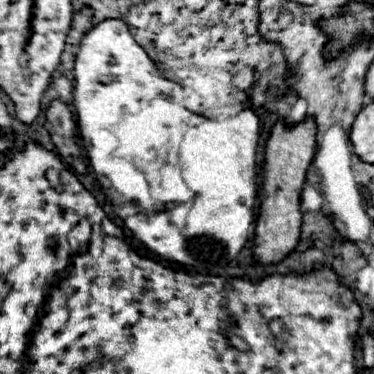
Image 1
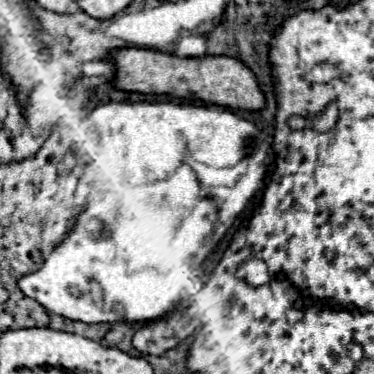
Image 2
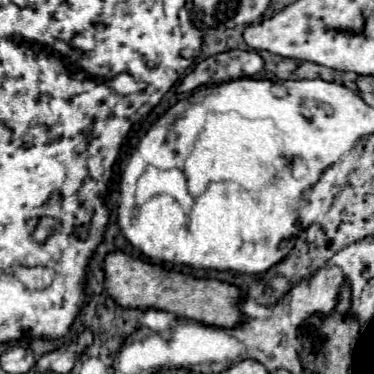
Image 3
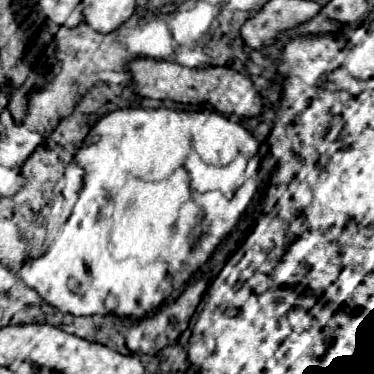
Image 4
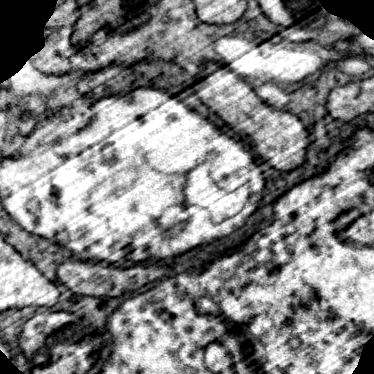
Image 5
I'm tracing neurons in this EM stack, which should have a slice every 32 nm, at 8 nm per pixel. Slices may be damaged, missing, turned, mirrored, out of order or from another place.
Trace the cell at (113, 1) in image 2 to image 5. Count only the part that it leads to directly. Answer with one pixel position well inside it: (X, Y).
(220, 0)

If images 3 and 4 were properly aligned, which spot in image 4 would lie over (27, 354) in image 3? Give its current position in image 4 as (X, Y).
(335, 12)

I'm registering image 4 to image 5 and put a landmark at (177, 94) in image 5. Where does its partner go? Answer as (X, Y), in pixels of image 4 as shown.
(131, 106)

